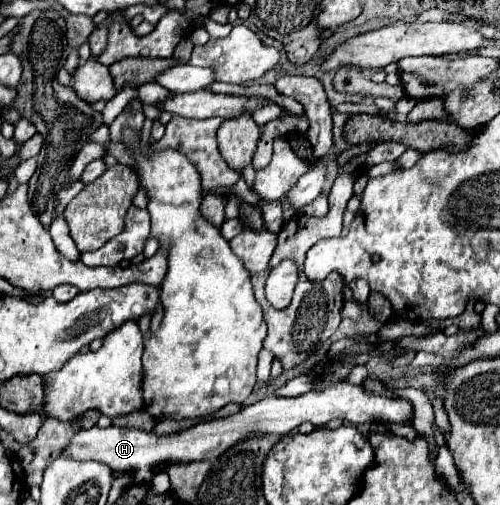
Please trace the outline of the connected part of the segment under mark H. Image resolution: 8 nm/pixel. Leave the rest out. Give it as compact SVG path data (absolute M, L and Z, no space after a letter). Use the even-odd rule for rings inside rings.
M340 382L334 386L324 388L322 392L310 390L302 396L296 398L264 398L252 406L242 408L240 412L220 418L220 420L210 420L210 422L200 422L196 426L190 426L186 430L174 432L174 434L156 434L154 430L136 430L136 428L120 428L120 426L92 426L88 430L78 430L72 442L68 444L66 452L72 458L80 460L98 460L106 466L110 466L116 472L132 472L136 484L144 482L150 484L154 478L154 468L158 464L190 464L190 462L200 462L200 460L210 460L218 458L224 454L230 446L234 446L238 440L244 440L252 434L276 434L284 436L290 430L298 428L302 422L312 422L314 426L324 426L326 422L342 418L344 422L352 424L364 424L364 422L392 422L392 424L412 424L414 422L414 406L406 398L388 398L374 394L366 390L364 386L354 386L348 382Z

